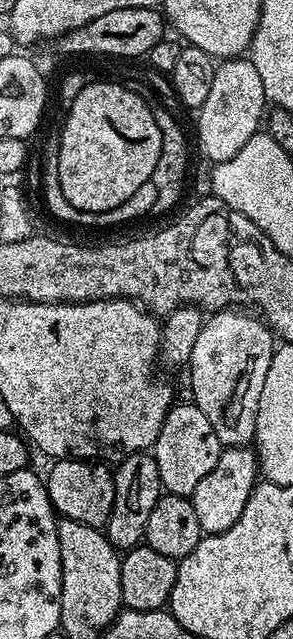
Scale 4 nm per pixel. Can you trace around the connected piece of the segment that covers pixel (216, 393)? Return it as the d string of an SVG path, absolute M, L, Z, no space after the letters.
M238 307L219 309L203 320L188 362L190 393L194 396L193 404L204 411L223 447L241 449L254 441L260 390L268 376L268 367L272 367L275 348L274 334L261 316L253 312Z

